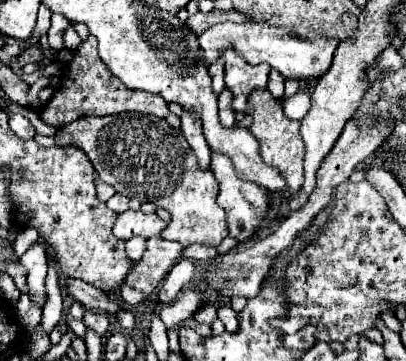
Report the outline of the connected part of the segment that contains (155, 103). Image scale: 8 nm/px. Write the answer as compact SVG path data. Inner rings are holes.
M92 35L88 37L88 41L81 42L78 49L74 51L74 61L67 64L67 71L60 77L60 81L62 83L58 85L54 97L44 105L40 113L42 121L54 127L68 125L82 115L114 115L114 113L124 113L124 111L150 113L160 119L168 115L168 105L162 97L154 93L146 93L146 91L126 89L126 85L122 85L122 81L118 81L118 77L110 73L110 69L102 63L98 55L96 41Z

